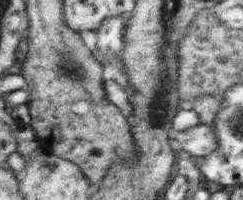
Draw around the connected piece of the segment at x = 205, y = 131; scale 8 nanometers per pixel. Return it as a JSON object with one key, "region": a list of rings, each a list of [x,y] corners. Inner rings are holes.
{"region":[[[199,124],[185,131],[174,131],[173,138],[174,143],[192,157],[207,156],[218,147],[216,132],[209,125]]]}

